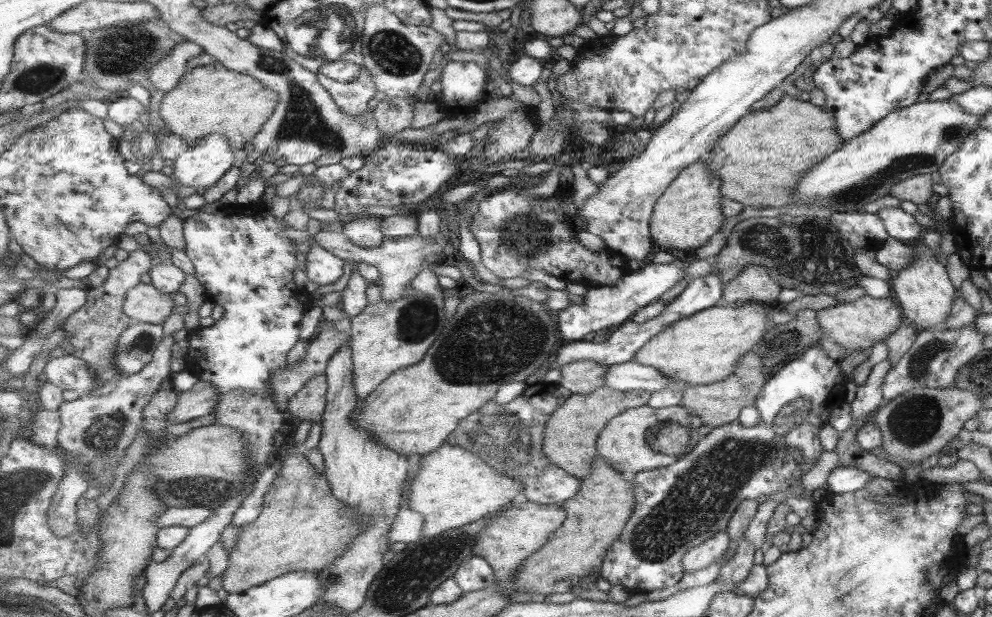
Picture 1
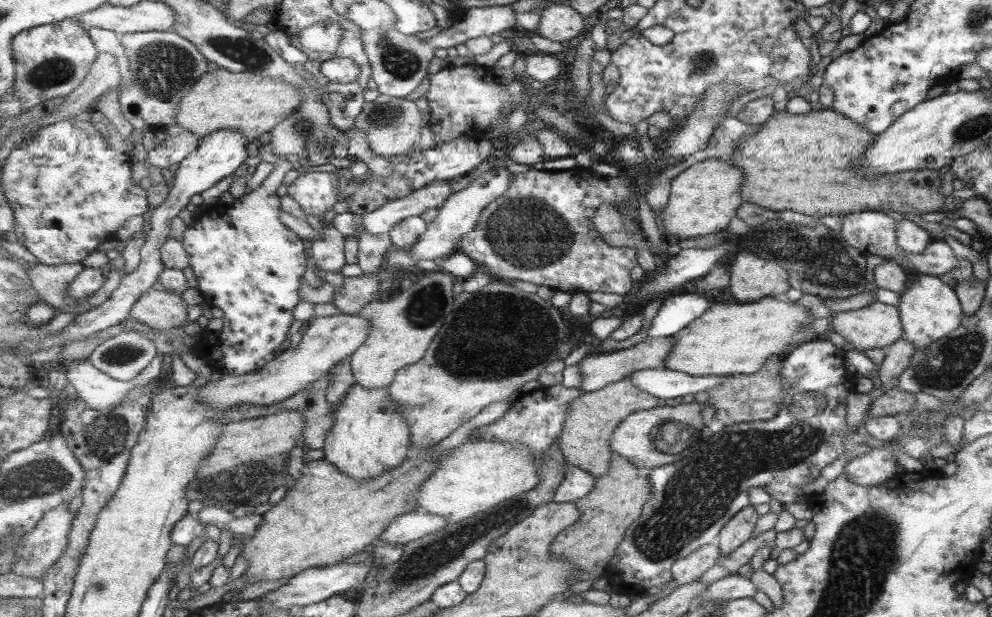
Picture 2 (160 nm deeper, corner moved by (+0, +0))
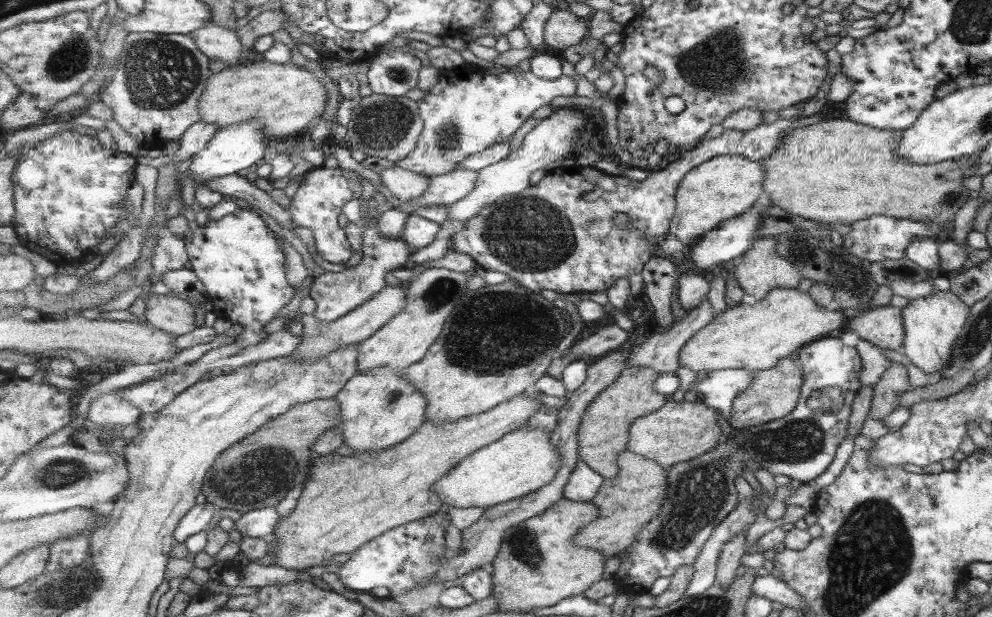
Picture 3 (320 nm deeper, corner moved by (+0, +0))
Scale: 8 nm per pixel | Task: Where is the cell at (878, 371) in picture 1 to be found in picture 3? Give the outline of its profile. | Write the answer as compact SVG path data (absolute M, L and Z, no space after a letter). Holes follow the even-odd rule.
M858 339L855 342L856 351L860 355L861 370L860 370L860 383L865 385L874 385L880 376L891 365L891 361L883 355L883 351L866 340Z

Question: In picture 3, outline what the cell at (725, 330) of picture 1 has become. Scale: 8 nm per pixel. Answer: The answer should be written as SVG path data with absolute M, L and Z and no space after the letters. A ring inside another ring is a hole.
M776 288L755 304L742 303L716 316L685 345L680 354L680 364L696 373L732 368L769 370L777 366L779 359L793 357L801 347L841 328L847 315L835 306L823 308L797 288Z

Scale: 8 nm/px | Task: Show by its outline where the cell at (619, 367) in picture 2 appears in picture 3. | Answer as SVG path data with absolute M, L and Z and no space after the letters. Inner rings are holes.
M705 298L700 306L689 312L681 321L677 322L668 330L653 330L643 343L632 346L630 351L630 363L632 366L648 366L661 373L676 372L680 368L680 354L685 345L695 336L702 328L709 326L715 318L713 304L709 298Z

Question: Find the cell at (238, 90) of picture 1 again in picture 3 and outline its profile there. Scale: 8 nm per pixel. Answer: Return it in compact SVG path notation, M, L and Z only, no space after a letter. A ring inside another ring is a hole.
M262 59L248 65L226 67L213 74L201 97L200 111L203 121L209 124L218 124L220 128L251 119L259 119L264 122L268 136L277 142L289 134L295 134L295 132L301 135L313 120L317 120L325 114L327 100L329 100L327 86L313 72L290 62L280 64Z

